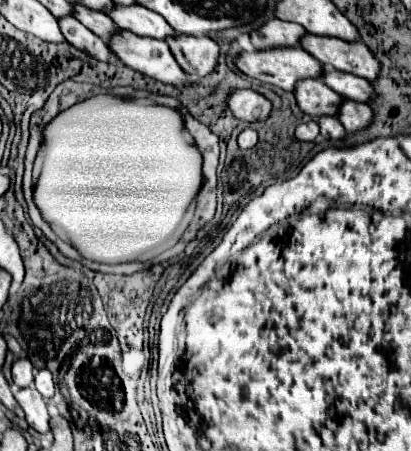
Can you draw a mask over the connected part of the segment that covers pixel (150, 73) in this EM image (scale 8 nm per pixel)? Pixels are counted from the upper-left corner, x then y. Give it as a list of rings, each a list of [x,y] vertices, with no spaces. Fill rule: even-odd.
[[[121,31],[117,37],[109,39],[109,47],[127,67],[147,77],[167,85],[193,85],[189,75],[175,61],[169,45],[161,39],[147,39]]]

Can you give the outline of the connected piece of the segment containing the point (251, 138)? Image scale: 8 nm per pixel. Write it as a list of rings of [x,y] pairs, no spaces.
[[[253,129],[241,131],[241,135],[239,135],[239,147],[241,149],[251,149],[255,145],[257,145],[257,131],[253,131]]]

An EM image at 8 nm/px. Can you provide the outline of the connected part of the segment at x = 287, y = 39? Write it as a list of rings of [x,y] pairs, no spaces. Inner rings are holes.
[[[273,19],[267,21],[261,31],[251,33],[251,41],[255,49],[275,49],[275,47],[297,47],[299,41],[305,37],[305,29],[297,23]]]

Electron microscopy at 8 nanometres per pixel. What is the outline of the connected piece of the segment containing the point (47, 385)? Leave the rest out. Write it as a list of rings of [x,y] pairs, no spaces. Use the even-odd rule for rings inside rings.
[[[39,369],[39,371],[37,371],[37,375],[35,375],[35,387],[37,387],[37,391],[39,391],[45,399],[53,397],[53,393],[55,393],[55,383],[53,383],[53,377],[51,377],[51,371],[49,371],[49,369]]]

